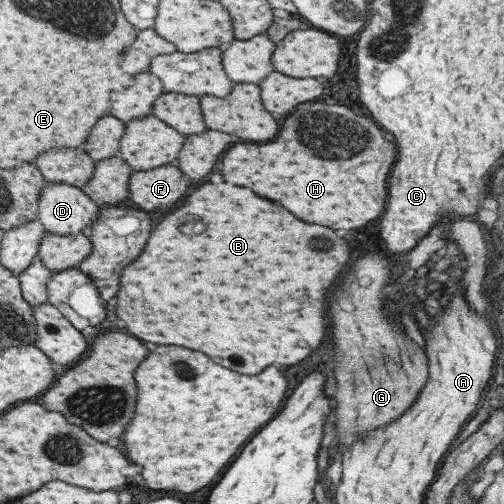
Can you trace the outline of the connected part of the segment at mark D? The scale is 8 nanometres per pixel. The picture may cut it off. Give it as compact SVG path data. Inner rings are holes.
M45 182L39 194L39 218L46 232L58 236L84 233L97 221L98 205L80 188Z

